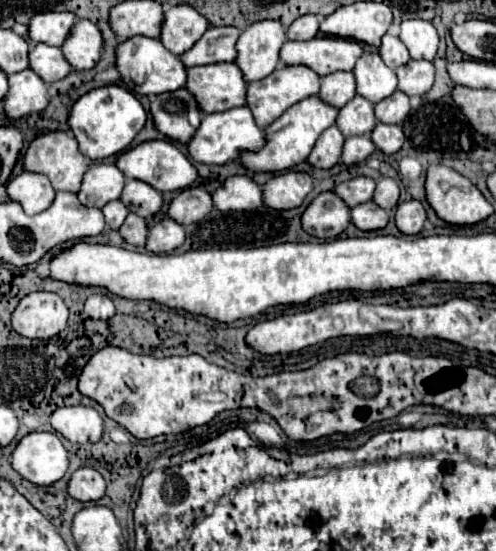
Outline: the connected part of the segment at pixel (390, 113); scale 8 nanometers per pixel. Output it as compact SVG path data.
M395 90L391 96L375 104L375 118L385 124L401 124L409 114L409 108L409 96Z

